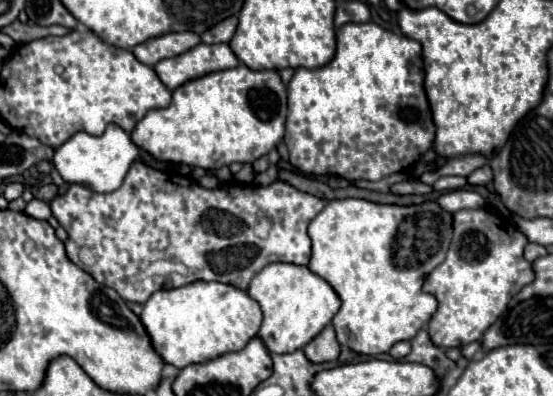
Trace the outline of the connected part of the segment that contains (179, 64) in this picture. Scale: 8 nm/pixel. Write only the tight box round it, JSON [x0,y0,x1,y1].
[155,44,239,90]

